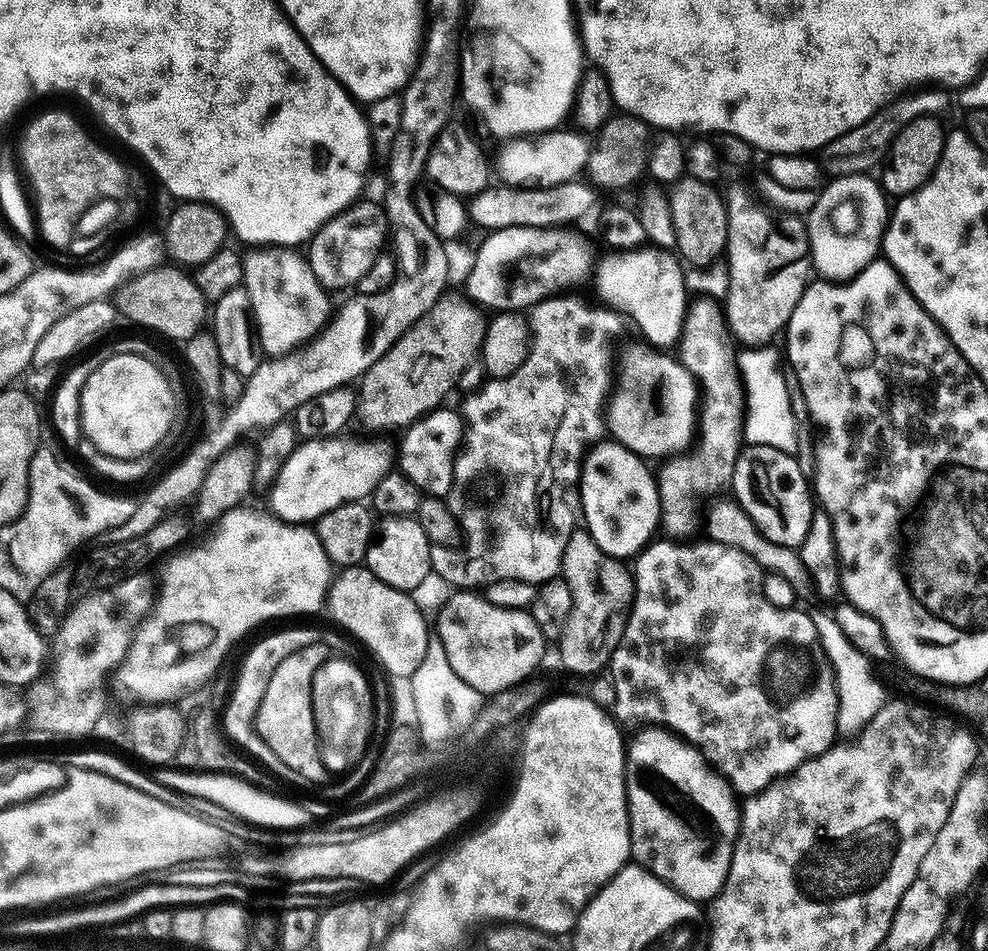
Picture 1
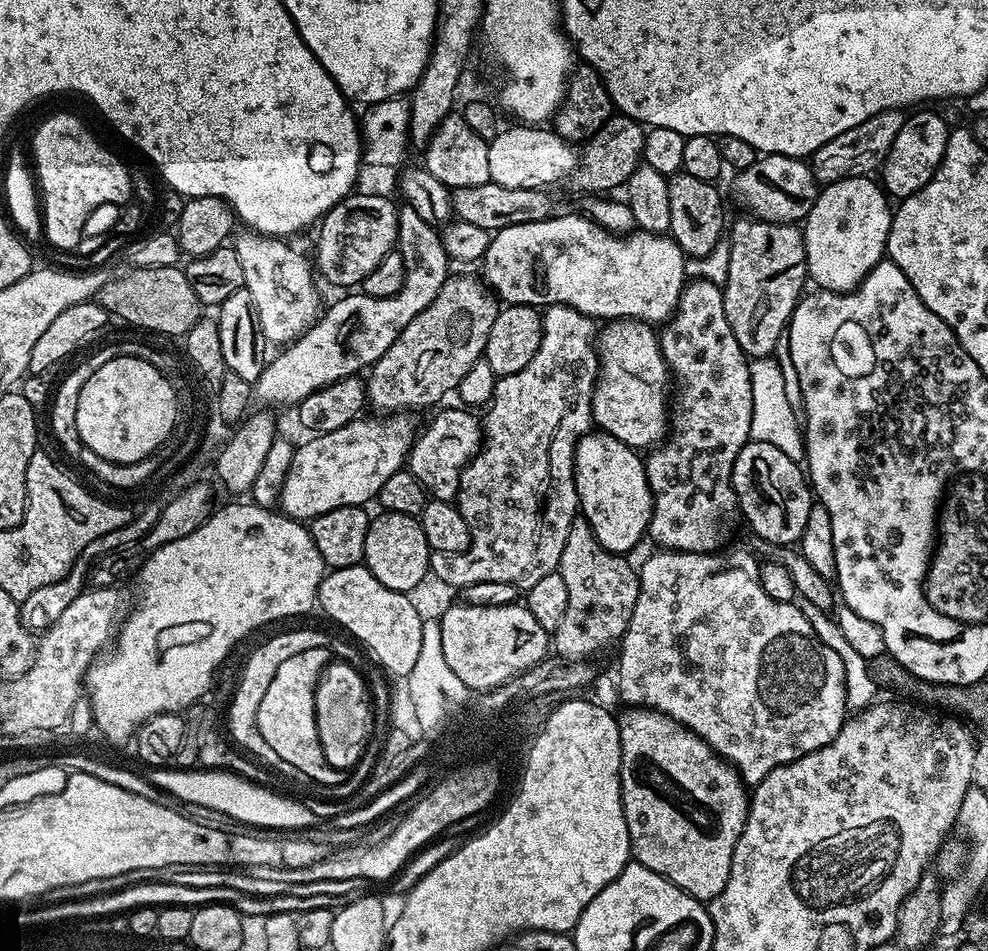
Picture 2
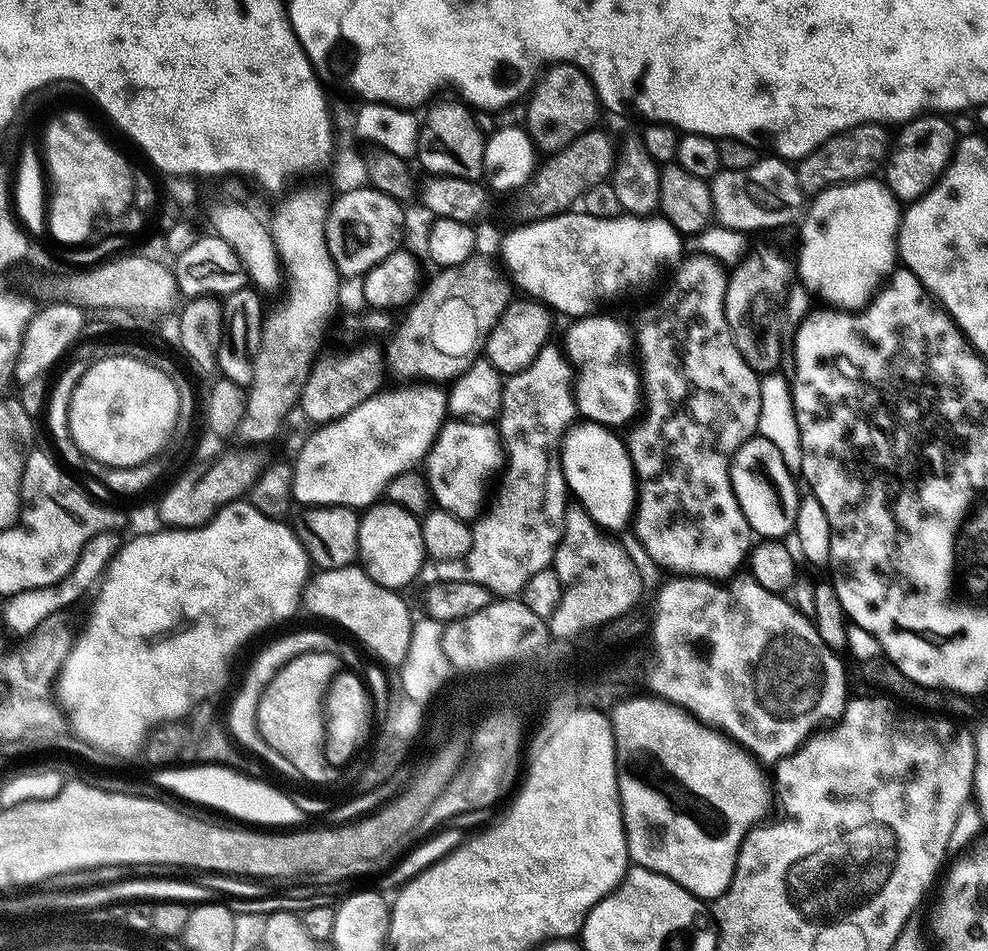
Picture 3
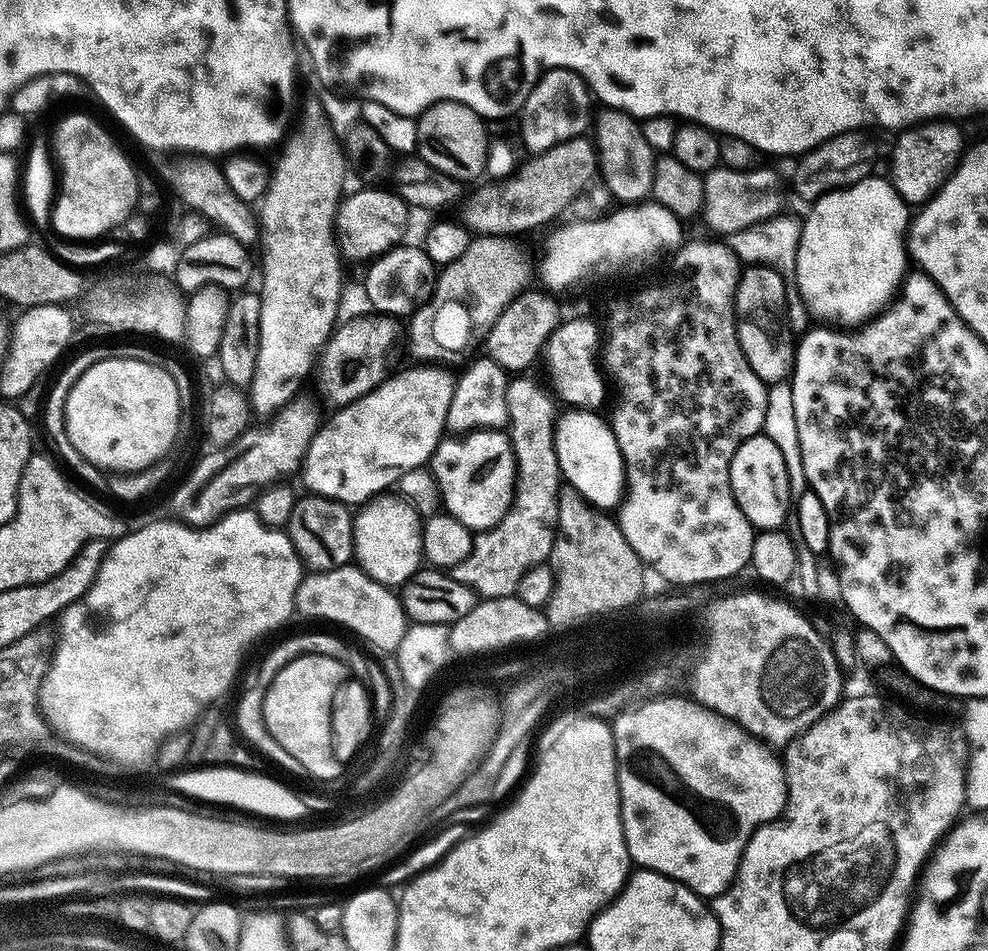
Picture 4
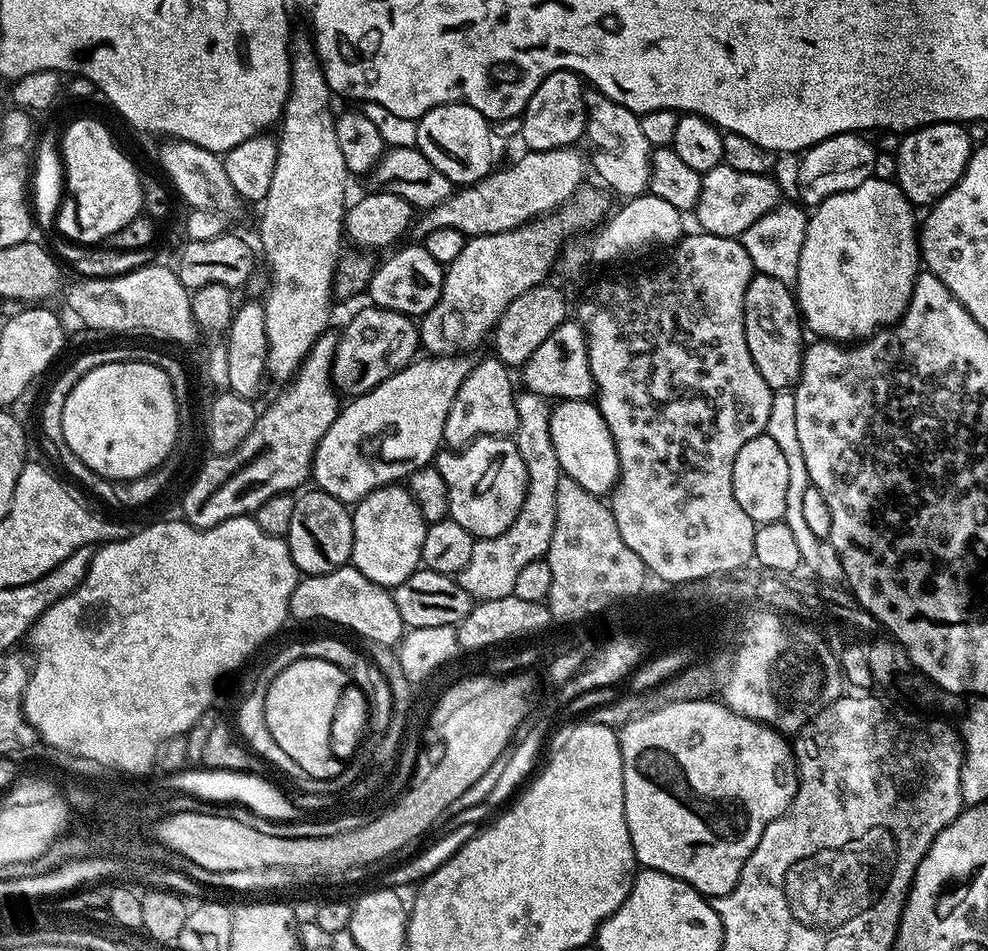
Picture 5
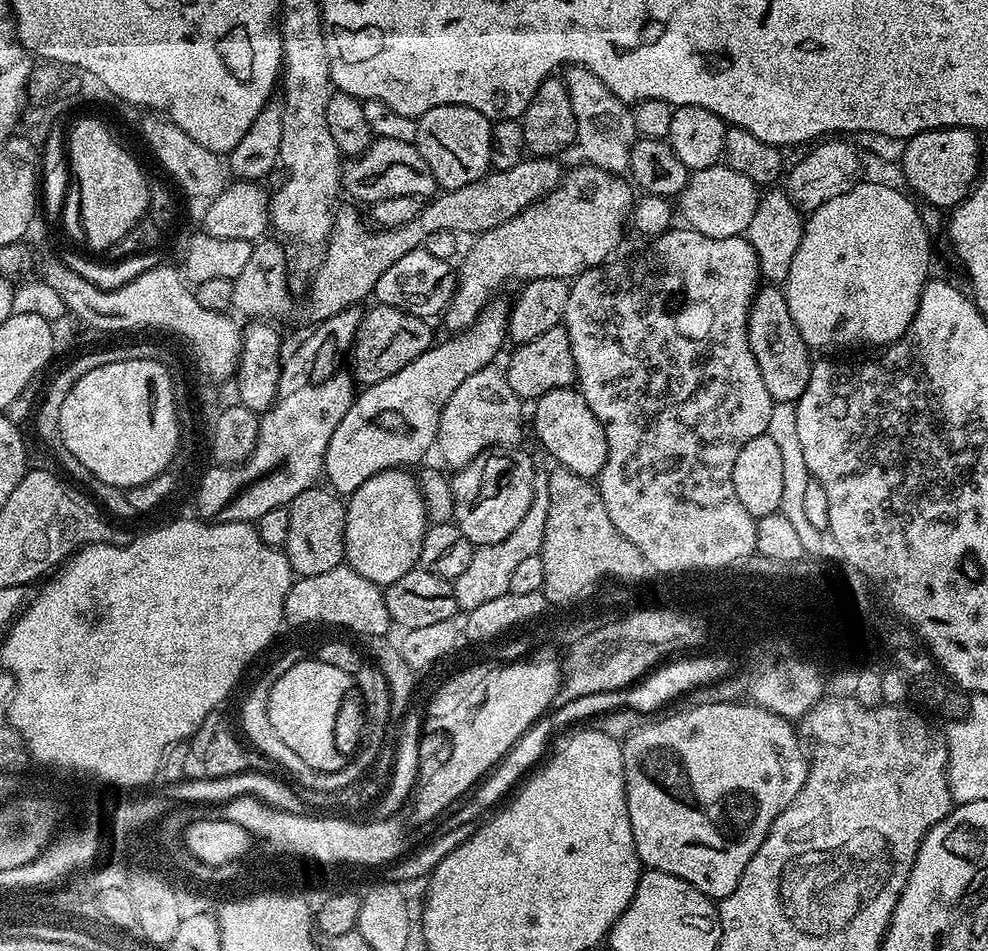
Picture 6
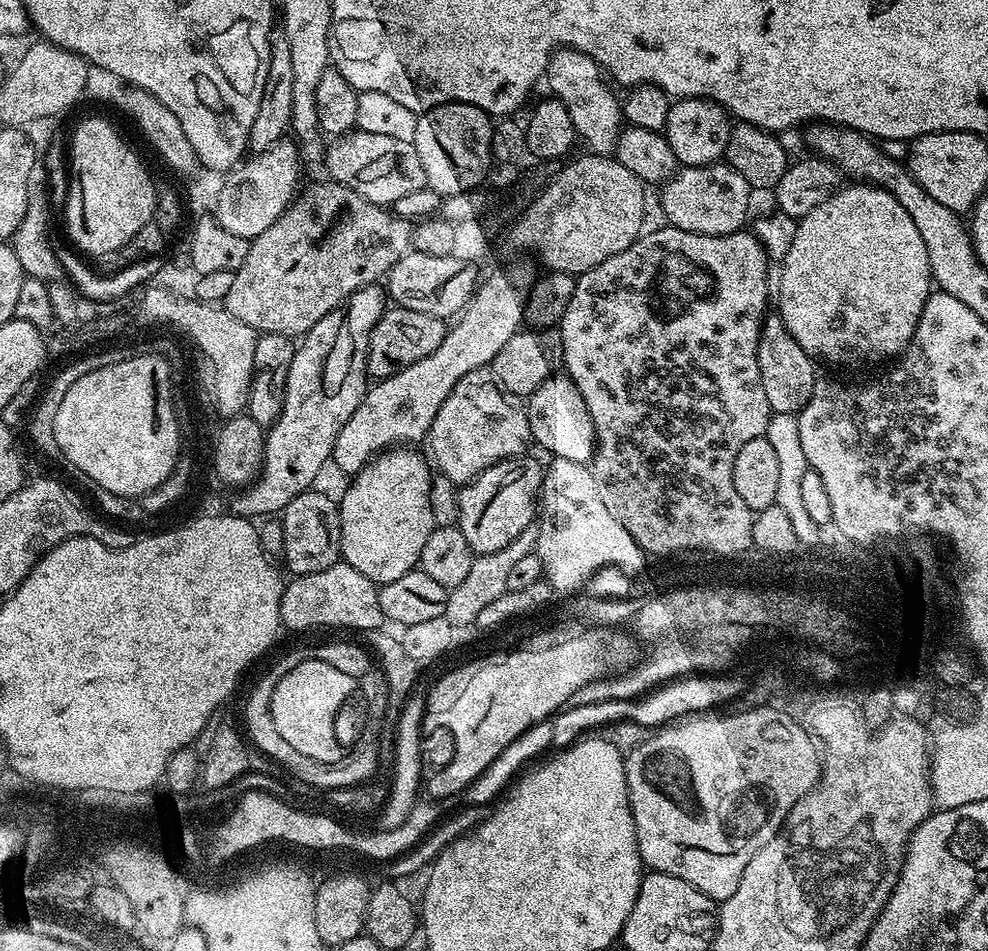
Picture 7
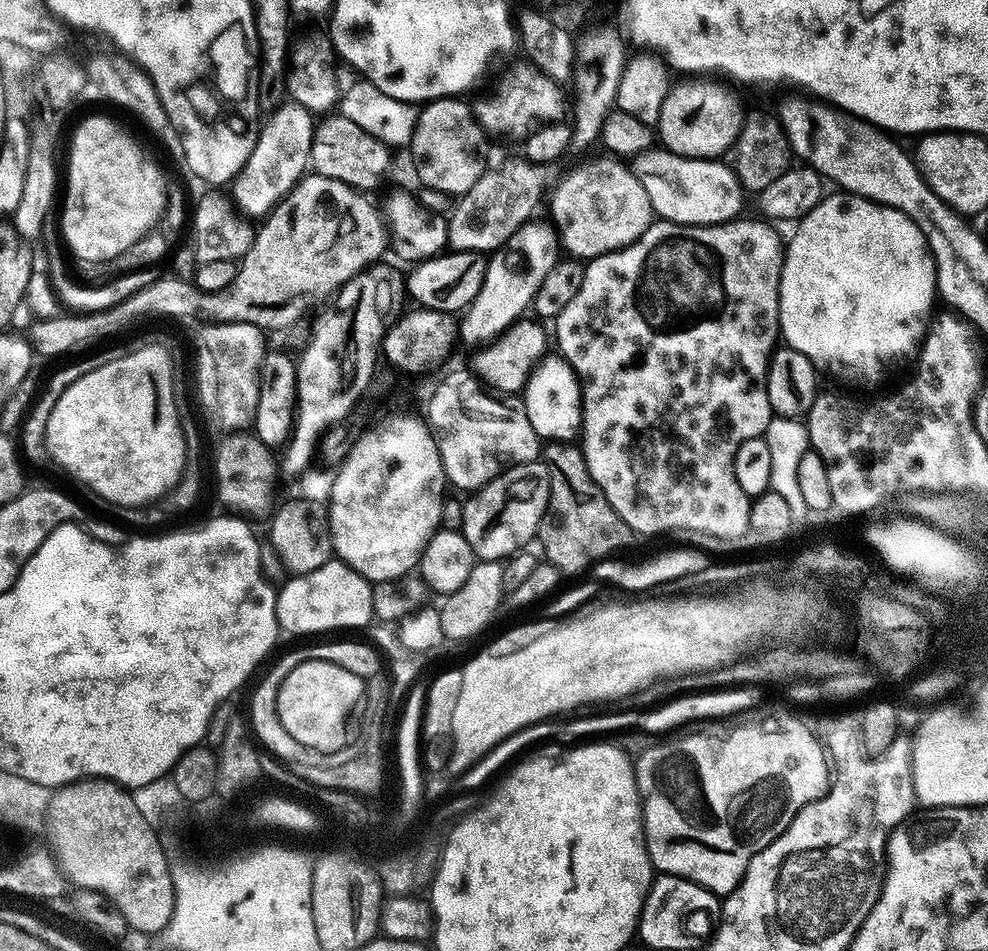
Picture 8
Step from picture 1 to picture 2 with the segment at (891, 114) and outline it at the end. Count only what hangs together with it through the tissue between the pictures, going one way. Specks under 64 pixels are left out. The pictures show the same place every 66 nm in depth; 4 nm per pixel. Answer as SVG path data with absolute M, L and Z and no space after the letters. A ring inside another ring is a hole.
M900 110L874 114L874 118L862 122L862 126L854 126L838 134L838 138L830 138L826 146L819 148L810 157L812 176L824 186L855 176L871 177L875 168L876 171L883 169L886 154L890 154L890 146L894 146L894 138L898 138L898 130L902 130L905 119L905 113Z

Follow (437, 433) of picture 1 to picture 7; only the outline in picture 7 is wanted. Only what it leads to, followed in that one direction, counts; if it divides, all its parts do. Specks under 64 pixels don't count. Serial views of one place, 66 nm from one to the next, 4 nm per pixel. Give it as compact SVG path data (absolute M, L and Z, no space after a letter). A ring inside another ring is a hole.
M532 454L515 456L482 470L482 474L478 474L459 489L458 526L462 534L466 534L466 542L470 542L473 553L502 550L502 546L510 546L510 542L514 542L514 538L518 538L522 530L533 527L538 516L544 469L545 465L539 464Z

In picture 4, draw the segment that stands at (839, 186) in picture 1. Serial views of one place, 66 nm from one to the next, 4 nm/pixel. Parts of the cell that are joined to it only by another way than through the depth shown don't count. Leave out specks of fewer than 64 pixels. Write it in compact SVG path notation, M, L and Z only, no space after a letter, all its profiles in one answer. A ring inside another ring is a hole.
M873 174L873 175L867 176L866 179L864 180L859 180L856 184L850 184L846 188L836 188L832 192L828 192L825 196L818 197L818 199L816 199L816 201L814 201L814 203L809 208L812 208L812 209L809 210L808 217L806 218L803 217L803 220L802 220L803 228L801 230L800 245L798 246L798 250L797 250L797 264L796 264L796 272L794 275L794 285L796 284L797 290L800 291L800 296L802 299L804 299L805 306L808 307L809 310L812 311L814 315L825 316L825 318L828 319L825 321L828 321L828 322L840 322L836 320L842 320L844 323L846 323L843 325L858 326L863 322L870 320L873 316L877 315L877 313L879 313L881 309L883 309L885 305L887 305L889 301L893 299L893 296L897 293L897 290L899 289L906 273L909 271L910 257L906 247L906 233L909 229L909 223L910 223L909 205L905 204L902 197L900 197L899 194L896 192L896 187L893 186L891 179L884 177L884 180L883 180L883 178L879 176L879 174Z

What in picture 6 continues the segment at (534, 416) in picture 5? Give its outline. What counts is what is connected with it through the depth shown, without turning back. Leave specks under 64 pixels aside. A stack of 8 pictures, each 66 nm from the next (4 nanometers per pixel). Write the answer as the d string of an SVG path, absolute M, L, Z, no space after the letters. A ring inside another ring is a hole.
M537 479L534 498L530 502L530 510L526 510L526 518L518 522L518 526L502 542L481 544L473 551L470 566L466 566L463 574L453 583L454 596L460 607L460 612L467 614L478 610L485 602L494 598L502 598L509 592L510 577L525 558L540 555L540 547L546 538L546 514L550 514L550 494L547 479Z

